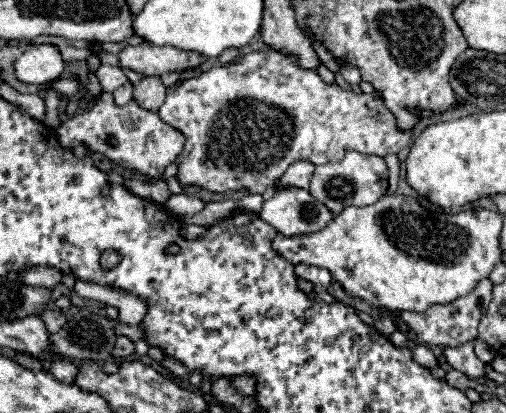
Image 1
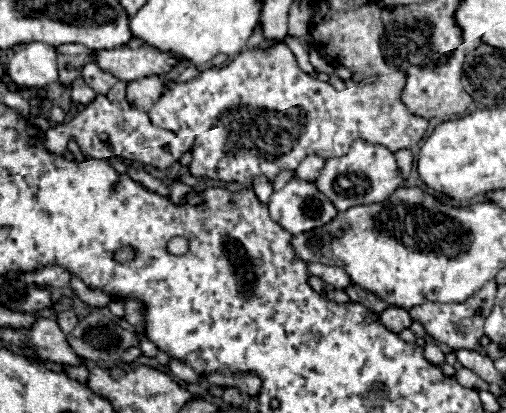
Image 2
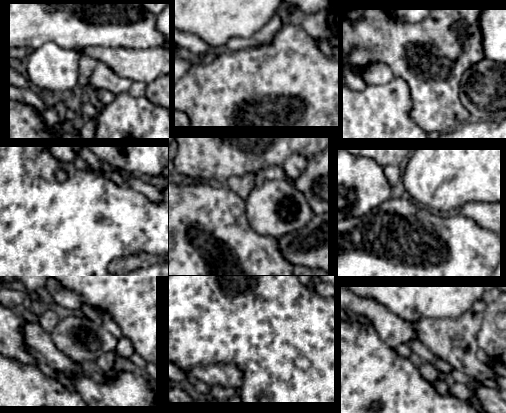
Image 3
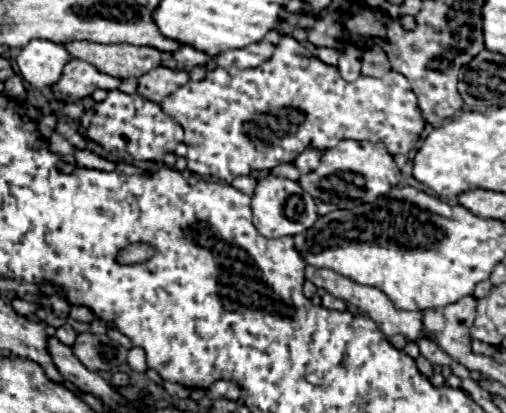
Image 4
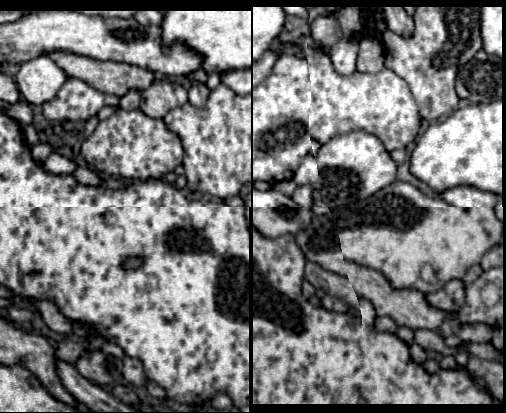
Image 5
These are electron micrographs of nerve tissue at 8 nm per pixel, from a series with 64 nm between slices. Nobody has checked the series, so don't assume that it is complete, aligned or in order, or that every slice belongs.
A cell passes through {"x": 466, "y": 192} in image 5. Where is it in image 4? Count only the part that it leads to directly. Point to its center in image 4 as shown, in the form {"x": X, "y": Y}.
{"x": 493, "y": 206}

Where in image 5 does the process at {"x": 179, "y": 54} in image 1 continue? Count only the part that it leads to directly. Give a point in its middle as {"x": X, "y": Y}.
{"x": 108, "y": 78}

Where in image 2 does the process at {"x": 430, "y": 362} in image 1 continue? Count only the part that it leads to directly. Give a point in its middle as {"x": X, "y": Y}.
{"x": 434, "y": 355}

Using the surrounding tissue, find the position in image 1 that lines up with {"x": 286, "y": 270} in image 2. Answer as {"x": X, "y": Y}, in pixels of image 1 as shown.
{"x": 277, "y": 273}

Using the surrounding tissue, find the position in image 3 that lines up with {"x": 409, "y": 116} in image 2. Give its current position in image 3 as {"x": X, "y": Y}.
{"x": 405, "y": 129}

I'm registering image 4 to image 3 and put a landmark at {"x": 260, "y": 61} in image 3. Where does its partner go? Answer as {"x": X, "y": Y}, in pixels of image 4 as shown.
{"x": 255, "y": 73}

